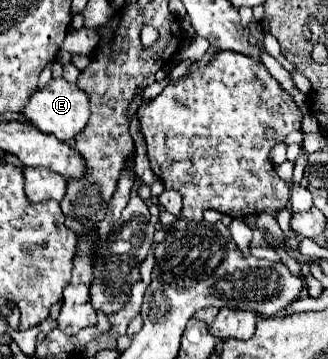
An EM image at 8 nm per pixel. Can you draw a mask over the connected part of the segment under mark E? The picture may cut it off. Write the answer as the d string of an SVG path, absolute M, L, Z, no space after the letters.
M63 77L61 79L51 79L45 89L37 89L23 113L29 117L29 121L39 131L43 131L47 135L53 135L53 137L57 137L61 141L73 139L87 125L89 115L91 115L89 101L87 101L85 93L77 85L67 83Z

